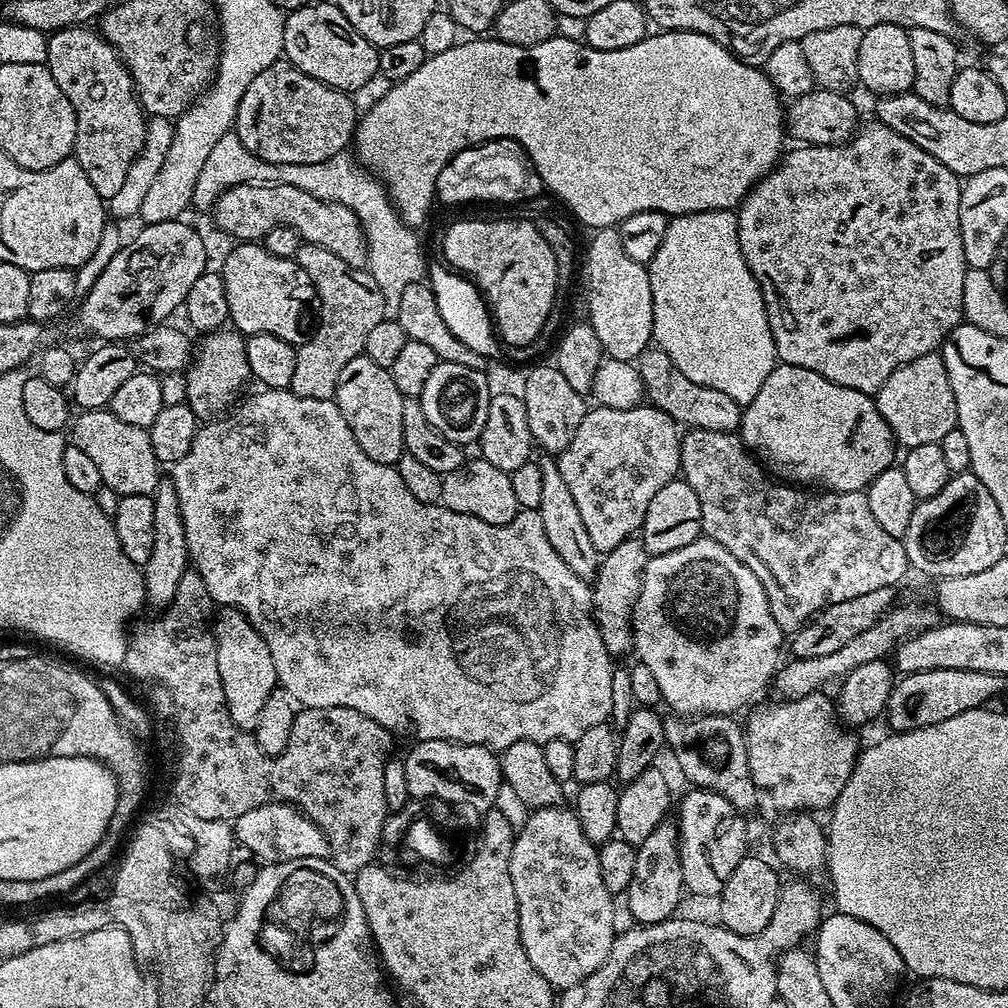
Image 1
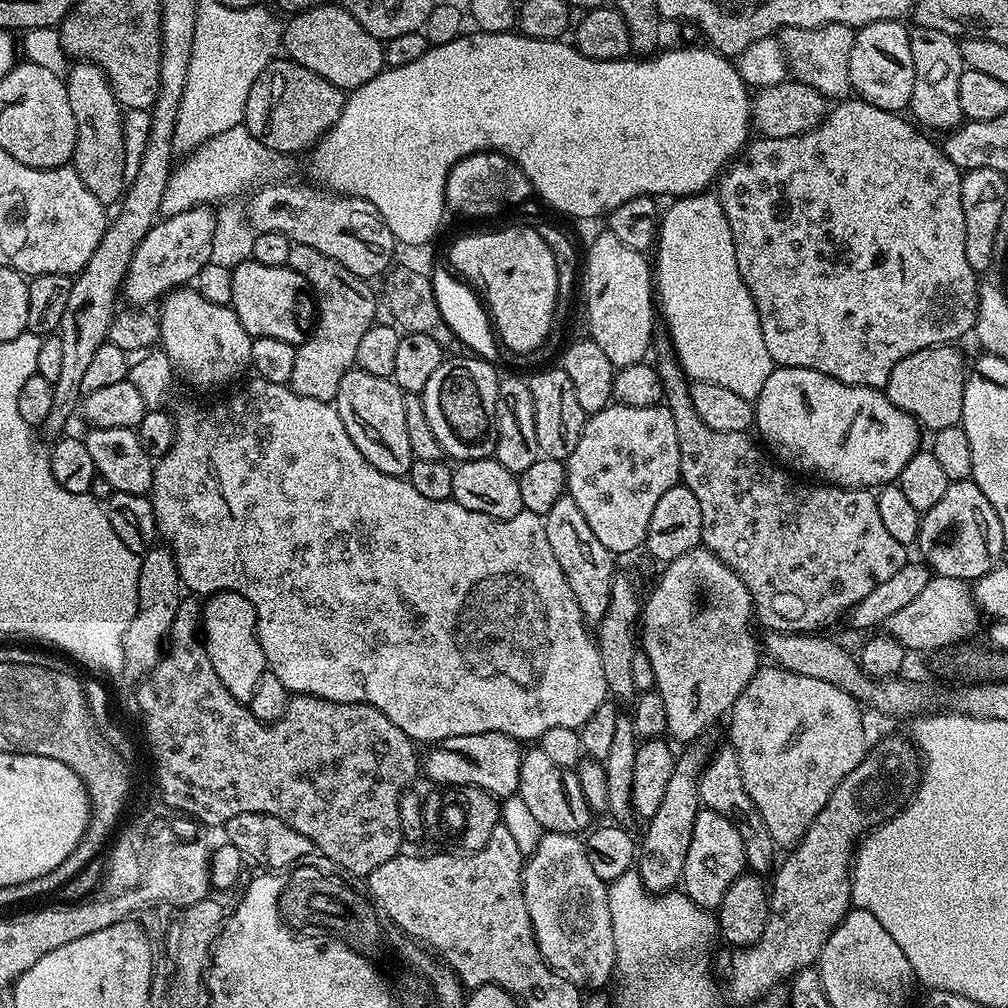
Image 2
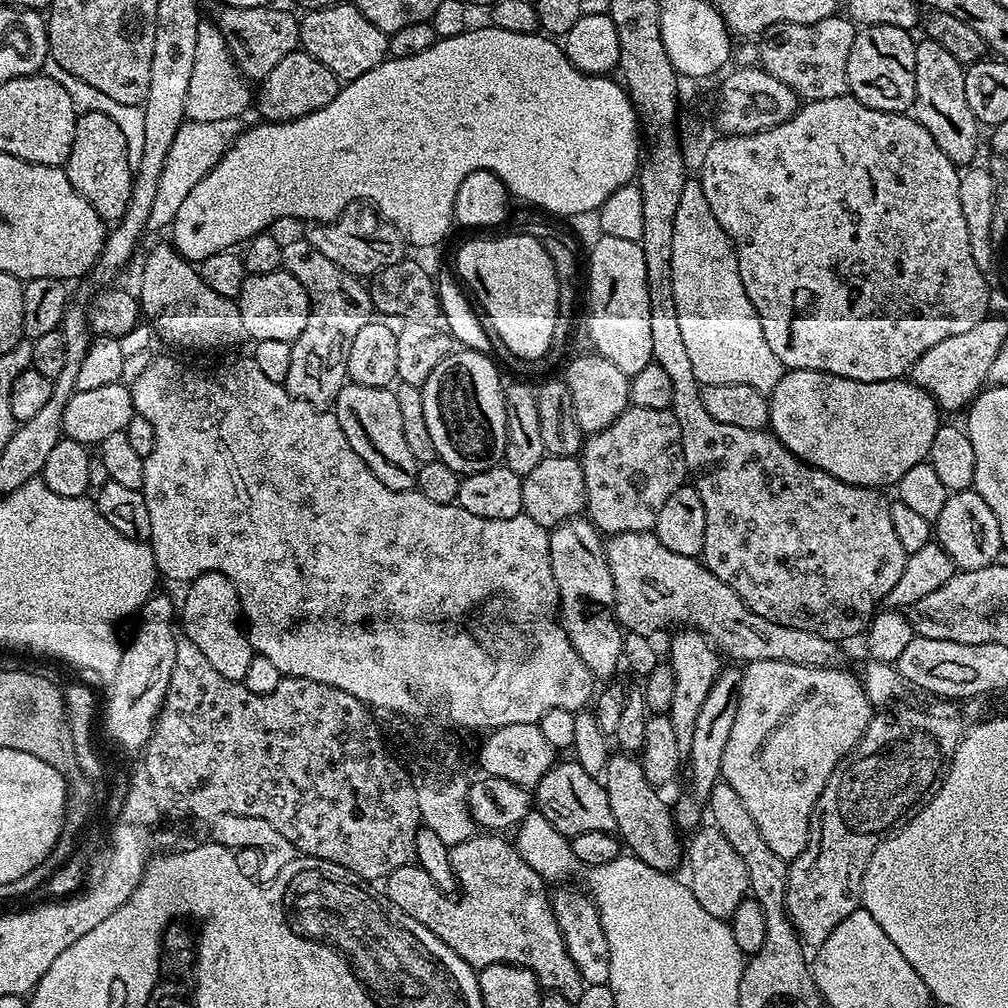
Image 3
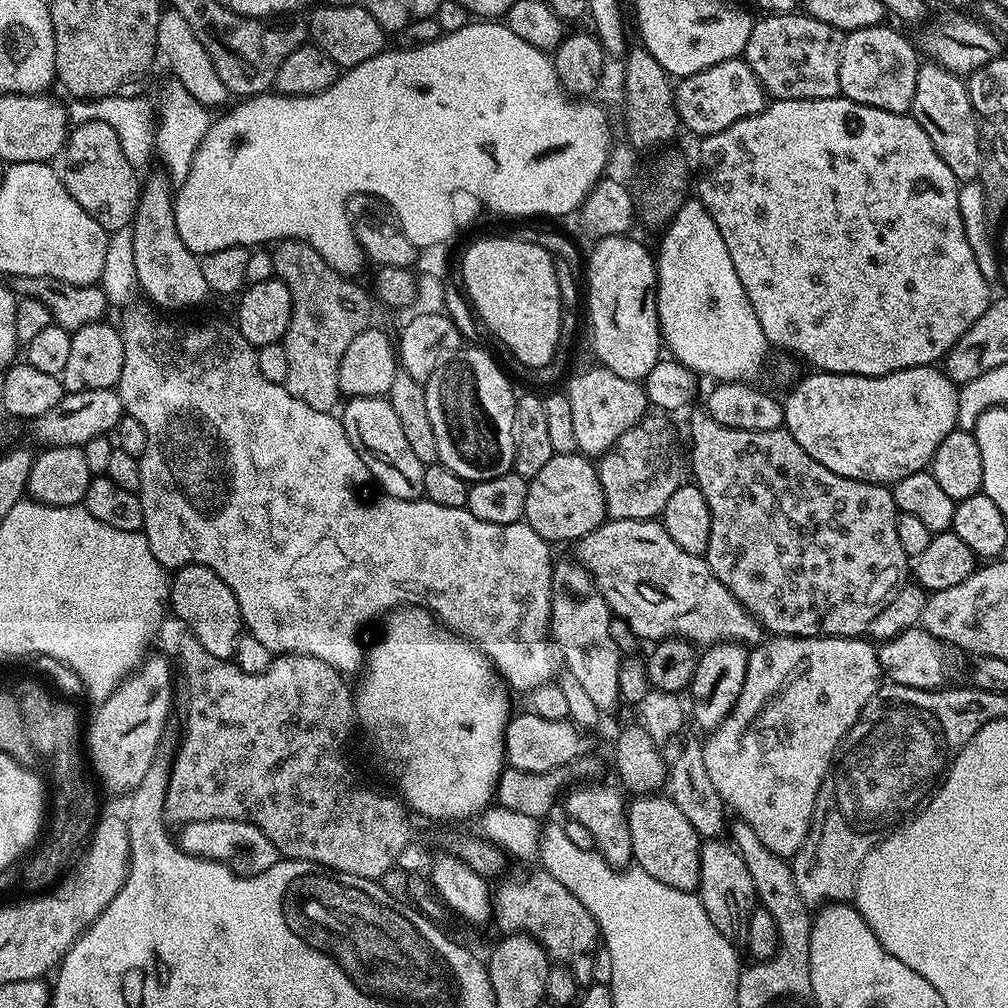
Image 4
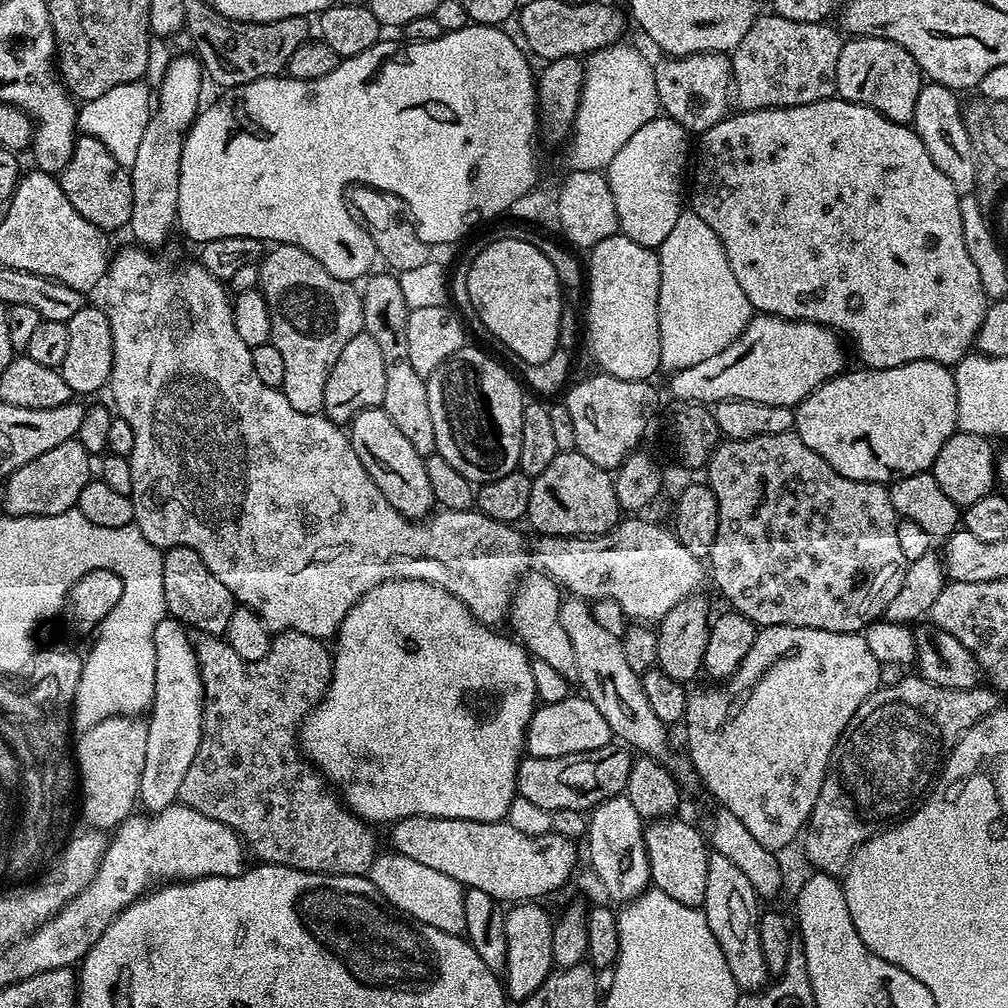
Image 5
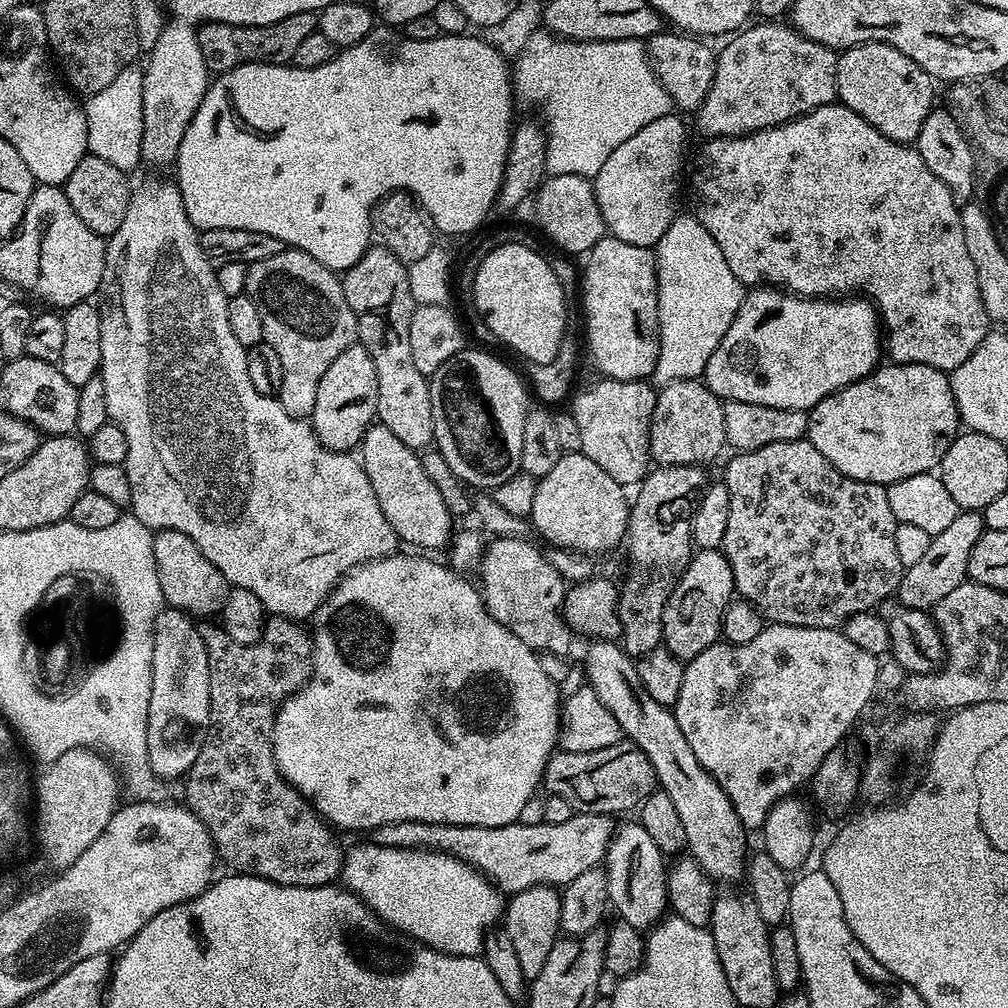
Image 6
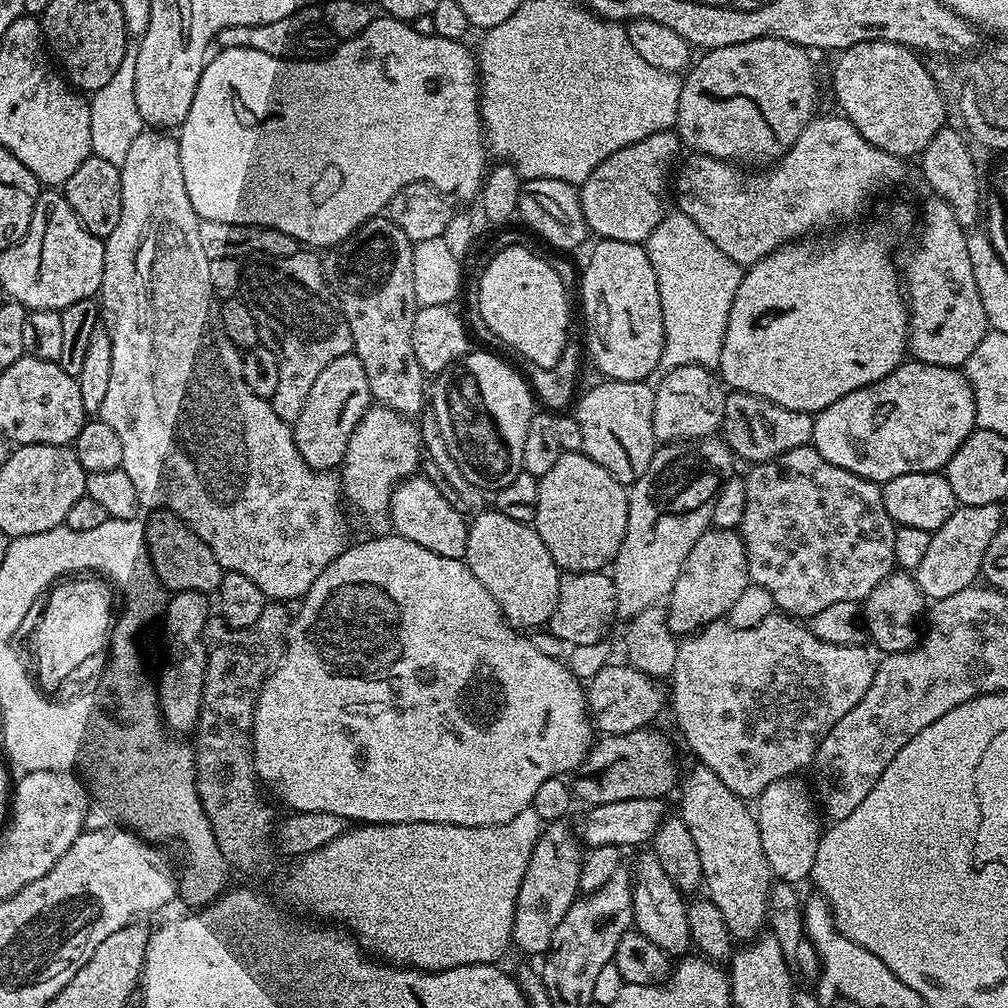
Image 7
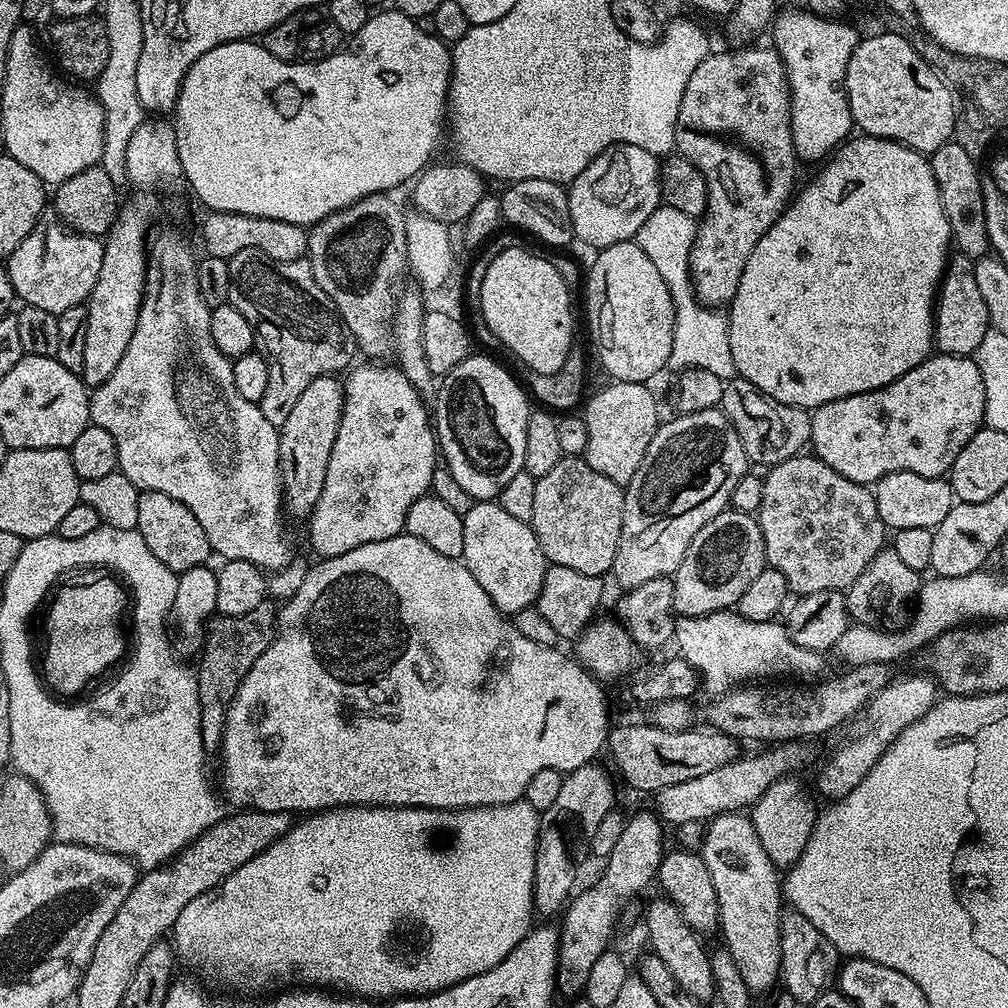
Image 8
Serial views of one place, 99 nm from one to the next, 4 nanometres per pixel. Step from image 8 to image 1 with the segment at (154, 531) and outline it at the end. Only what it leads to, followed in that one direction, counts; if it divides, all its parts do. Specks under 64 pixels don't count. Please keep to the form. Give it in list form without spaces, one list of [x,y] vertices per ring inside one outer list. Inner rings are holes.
[[[224,606],[215,613],[214,635],[218,678],[222,678],[222,694],[226,694],[230,718],[242,729],[255,729],[263,703],[278,686],[274,658],[270,658],[270,646],[266,646],[262,634],[258,634],[247,614],[238,608]]]

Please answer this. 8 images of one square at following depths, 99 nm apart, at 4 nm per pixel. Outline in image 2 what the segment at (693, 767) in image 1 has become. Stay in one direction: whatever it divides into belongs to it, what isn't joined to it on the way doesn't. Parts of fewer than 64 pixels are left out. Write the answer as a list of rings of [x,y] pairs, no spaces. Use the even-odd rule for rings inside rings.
[[[724,746],[713,756],[711,753],[707,757],[698,782],[698,794],[703,807],[730,818],[730,822],[736,824],[738,835],[742,837],[747,867],[756,874],[764,874],[768,867],[771,869],[772,855],[778,852],[778,845],[770,838],[770,830],[766,830],[766,822],[762,822],[758,806],[754,806],[750,794],[746,794],[746,782],[742,782],[742,766],[738,766],[738,754],[732,747]]]

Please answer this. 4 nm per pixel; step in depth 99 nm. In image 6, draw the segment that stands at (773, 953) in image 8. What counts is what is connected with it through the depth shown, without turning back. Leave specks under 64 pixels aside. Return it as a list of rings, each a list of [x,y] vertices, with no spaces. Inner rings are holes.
[[[593,640],[584,652],[584,668],[588,671],[587,683],[594,694],[618,718],[618,726],[625,737],[650,758],[659,791],[670,794],[670,802],[678,809],[682,827],[686,830],[687,851],[693,860],[703,866],[713,881],[740,880],[746,876],[746,857],[749,855],[744,823],[738,818],[726,790],[694,758],[686,734],[678,730],[676,713],[663,708],[642,686],[633,657],[624,653],[619,643],[610,640]]]

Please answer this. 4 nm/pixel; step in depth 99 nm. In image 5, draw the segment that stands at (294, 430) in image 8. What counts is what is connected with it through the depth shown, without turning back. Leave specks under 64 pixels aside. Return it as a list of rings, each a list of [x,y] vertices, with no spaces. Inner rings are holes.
[[[360,332],[346,342],[342,354],[338,354],[338,362],[334,362],[330,370],[330,378],[326,378],[323,415],[335,424],[351,425],[352,419],[362,410],[381,407],[385,394],[386,365],[382,363],[382,353],[368,332]]]

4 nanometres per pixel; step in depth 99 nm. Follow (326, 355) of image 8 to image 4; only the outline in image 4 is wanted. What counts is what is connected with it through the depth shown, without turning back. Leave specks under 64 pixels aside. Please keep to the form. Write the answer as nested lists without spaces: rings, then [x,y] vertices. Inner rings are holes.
[[[281,240],[275,245],[272,257],[276,271],[275,279],[282,281],[286,290],[290,290],[292,299],[290,326],[282,341],[287,359],[286,387],[291,396],[306,402],[306,406],[314,406],[314,410],[332,412],[335,404],[339,405],[342,400],[338,386],[338,366],[342,366],[342,354],[346,354],[346,346],[350,346],[350,342],[354,342],[354,338],[358,338],[358,334],[362,334],[362,330],[369,327],[371,320],[368,319],[372,316],[373,301],[367,291],[364,293],[356,285],[355,279],[335,272],[324,261],[322,254],[318,254],[318,250],[314,250],[314,246],[306,242]]]

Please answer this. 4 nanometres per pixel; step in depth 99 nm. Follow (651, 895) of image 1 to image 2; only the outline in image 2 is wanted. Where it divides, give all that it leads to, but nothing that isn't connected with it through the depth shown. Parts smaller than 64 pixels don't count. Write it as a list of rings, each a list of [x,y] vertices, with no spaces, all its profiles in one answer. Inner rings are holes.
[[[692,746],[689,752],[679,753],[676,765],[674,766],[674,774],[670,774],[670,783],[666,785],[666,794],[662,797],[662,803],[658,805],[658,810],[653,816],[647,817],[646,824],[648,824],[648,829],[644,832],[644,840],[639,841],[638,844],[638,871],[640,877],[642,878],[642,882],[646,886],[646,890],[653,894],[663,894],[665,892],[673,891],[681,883],[684,867],[686,866],[686,850],[690,850],[690,837],[694,835],[694,818],[698,818],[698,814],[700,813],[700,809],[702,807],[700,802],[700,795],[698,794],[698,782],[700,781],[700,775],[702,774],[702,770],[704,769],[704,765],[706,763],[706,752],[703,752],[702,749],[696,748],[700,746]]]

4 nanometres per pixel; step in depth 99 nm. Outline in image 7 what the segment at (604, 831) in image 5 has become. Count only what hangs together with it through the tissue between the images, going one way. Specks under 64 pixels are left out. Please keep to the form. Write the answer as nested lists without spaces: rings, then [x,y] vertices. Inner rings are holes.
[[[644,850],[636,860],[636,872],[632,881],[632,923],[635,931],[641,932],[654,946],[669,954],[687,953],[692,944],[692,935],[688,925],[688,904],[685,893],[681,892],[666,870],[662,870],[662,862],[658,862],[655,852]]]

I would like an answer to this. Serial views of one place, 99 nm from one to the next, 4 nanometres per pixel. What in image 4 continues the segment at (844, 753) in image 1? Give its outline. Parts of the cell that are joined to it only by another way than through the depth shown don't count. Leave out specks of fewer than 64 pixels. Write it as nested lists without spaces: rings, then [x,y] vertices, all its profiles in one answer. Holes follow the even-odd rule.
[[[776,636],[772,638],[772,641],[770,640],[749,651],[744,696],[748,698],[750,696],[772,696],[772,700],[766,701],[761,708],[756,704],[747,704],[747,702],[736,704],[729,716],[703,741],[702,747],[706,758],[706,774],[710,774],[710,782],[714,782],[714,790],[718,790],[725,805],[731,811],[733,808],[736,811],[735,815],[739,819],[745,820],[753,828],[754,834],[758,834],[758,838],[762,838],[762,846],[766,846],[766,850],[785,858],[791,858],[795,856],[796,851],[804,844],[804,840],[808,836],[818,790],[826,778],[828,767],[836,756],[836,749],[844,740],[844,735],[850,730],[850,726],[854,726],[854,722],[858,722],[866,702],[870,702],[872,695],[880,689],[882,673],[877,645],[864,638],[854,636]]]

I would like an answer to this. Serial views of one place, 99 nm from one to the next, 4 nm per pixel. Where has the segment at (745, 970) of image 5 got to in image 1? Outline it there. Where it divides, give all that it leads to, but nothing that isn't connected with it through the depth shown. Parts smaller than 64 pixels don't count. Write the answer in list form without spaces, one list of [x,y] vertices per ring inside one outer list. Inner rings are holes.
[[[692,788],[684,797],[679,797],[680,820],[678,827],[680,830],[680,857],[682,858],[682,878],[685,889],[696,896],[719,897],[720,891],[726,886],[726,878],[730,878],[730,873],[734,871],[734,866],[742,862],[742,858],[749,851],[748,848],[748,828],[744,825],[745,817],[737,808],[730,806],[722,794],[711,792],[705,788]]]

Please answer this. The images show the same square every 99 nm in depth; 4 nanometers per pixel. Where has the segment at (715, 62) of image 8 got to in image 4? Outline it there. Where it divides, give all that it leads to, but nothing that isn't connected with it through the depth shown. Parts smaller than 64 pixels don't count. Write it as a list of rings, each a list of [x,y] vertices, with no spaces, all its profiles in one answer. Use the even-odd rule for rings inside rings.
[[[796,10],[768,14],[760,19],[753,23],[750,30],[750,42],[746,42],[742,59],[748,63],[750,70],[754,70],[754,74],[760,80],[760,85],[764,87],[765,93],[772,100],[817,100],[841,95],[840,59],[845,33],[826,22],[818,22],[818,18],[801,14]]]

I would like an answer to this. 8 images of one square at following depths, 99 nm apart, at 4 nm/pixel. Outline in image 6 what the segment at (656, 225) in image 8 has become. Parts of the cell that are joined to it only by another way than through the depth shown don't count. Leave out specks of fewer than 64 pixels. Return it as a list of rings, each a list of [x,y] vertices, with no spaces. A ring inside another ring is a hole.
[[[677,215],[676,220],[670,222],[670,230],[662,234],[654,249],[660,353],[650,380],[656,386],[670,384],[676,380],[694,380],[703,377],[706,362],[710,362],[710,354],[718,350],[718,342],[722,342],[726,330],[730,330],[730,322],[734,322],[746,295],[745,285],[740,284],[738,278],[734,278],[730,266],[726,266],[726,258],[722,258],[718,242],[710,238],[706,226],[702,226],[702,222],[698,222],[695,215],[687,215]]]

